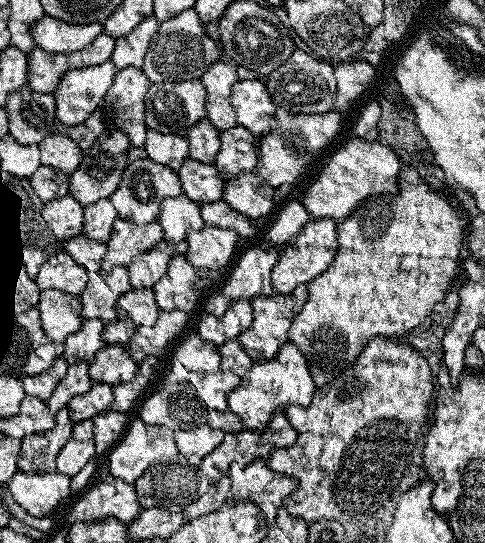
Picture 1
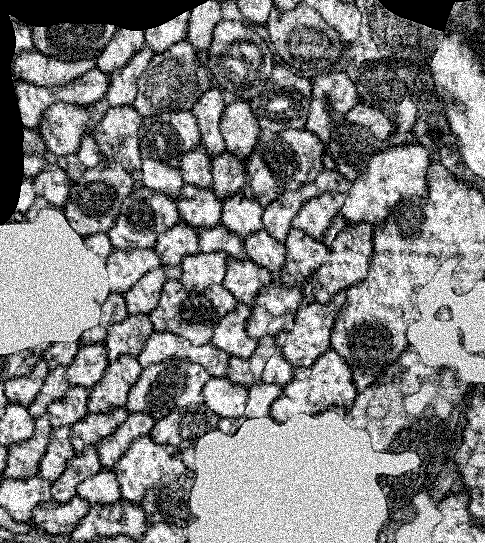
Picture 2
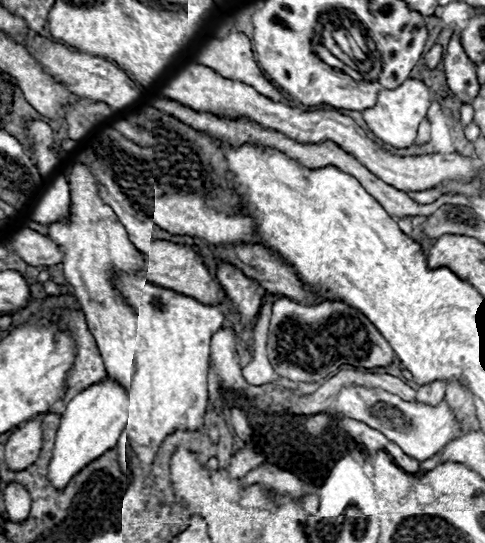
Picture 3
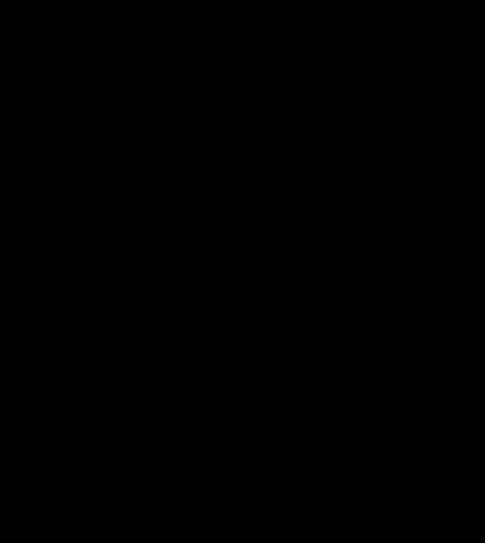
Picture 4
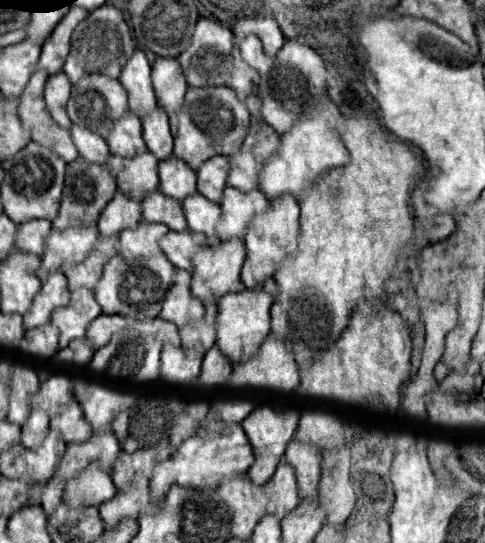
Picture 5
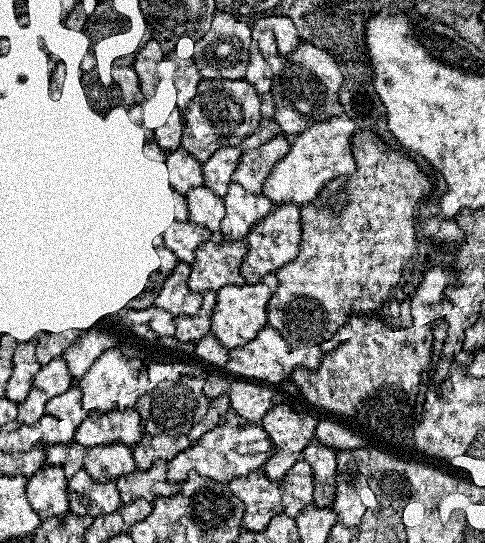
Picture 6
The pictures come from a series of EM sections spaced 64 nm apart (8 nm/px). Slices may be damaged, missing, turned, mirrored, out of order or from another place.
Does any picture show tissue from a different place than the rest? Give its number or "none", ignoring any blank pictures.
3

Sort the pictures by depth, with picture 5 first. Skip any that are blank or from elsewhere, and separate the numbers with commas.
5, 6, 2, 1

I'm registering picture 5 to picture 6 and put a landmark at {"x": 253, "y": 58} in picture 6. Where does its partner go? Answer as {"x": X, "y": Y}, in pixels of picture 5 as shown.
{"x": 239, "y": 65}

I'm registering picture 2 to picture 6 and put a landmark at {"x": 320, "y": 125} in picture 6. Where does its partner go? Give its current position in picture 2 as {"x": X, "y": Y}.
{"x": 391, "y": 146}

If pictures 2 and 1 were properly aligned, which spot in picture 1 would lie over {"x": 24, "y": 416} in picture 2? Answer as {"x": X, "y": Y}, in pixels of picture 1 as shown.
{"x": 42, "y": 406}

